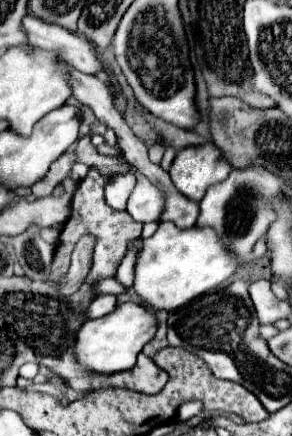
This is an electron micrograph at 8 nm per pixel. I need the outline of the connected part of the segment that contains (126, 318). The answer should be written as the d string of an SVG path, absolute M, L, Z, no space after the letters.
M134 302L118 304L112 314L96 318L96 320L88 320L78 330L76 344L74 344L76 360L84 368L100 372L100 374L130 370L136 364L136 356L140 354L140 350L154 338L156 328L158 328L156 310L146 308L144 304L134 304Z

